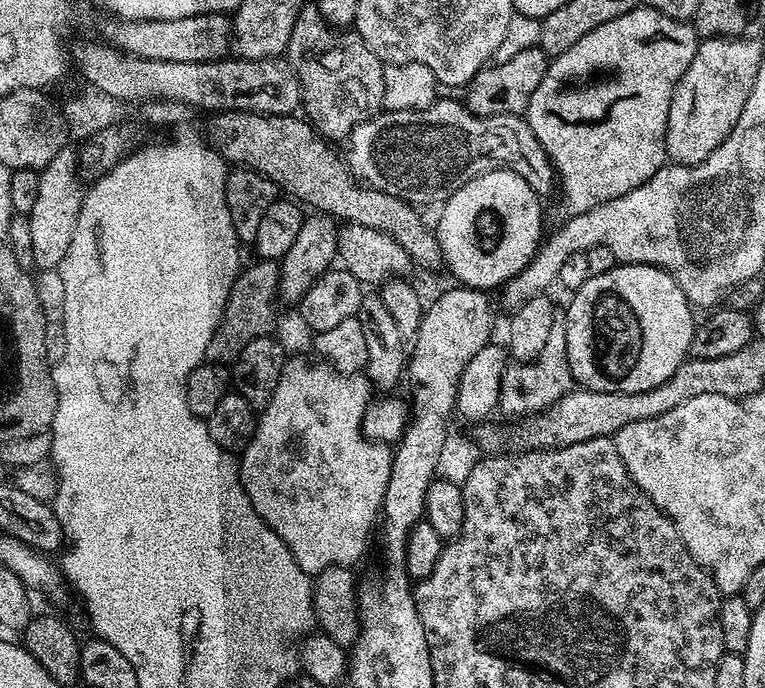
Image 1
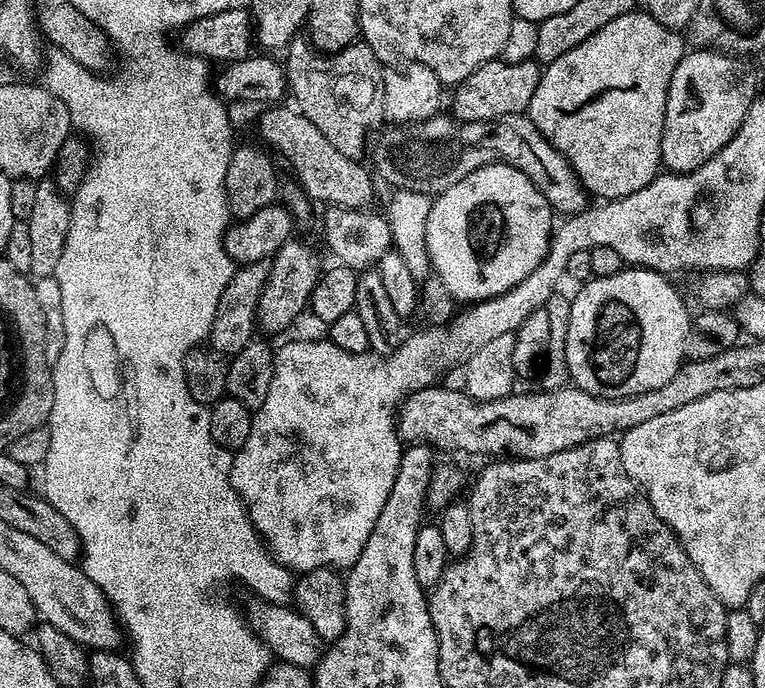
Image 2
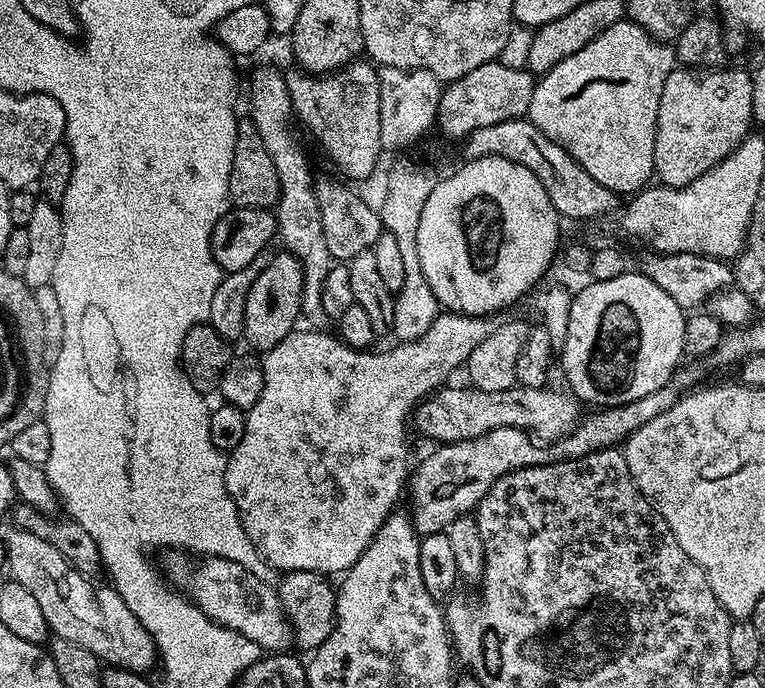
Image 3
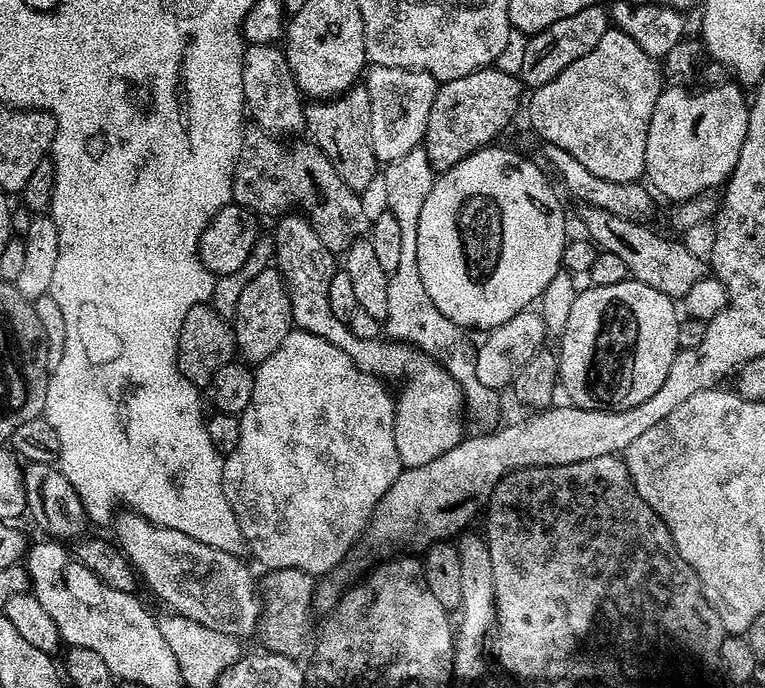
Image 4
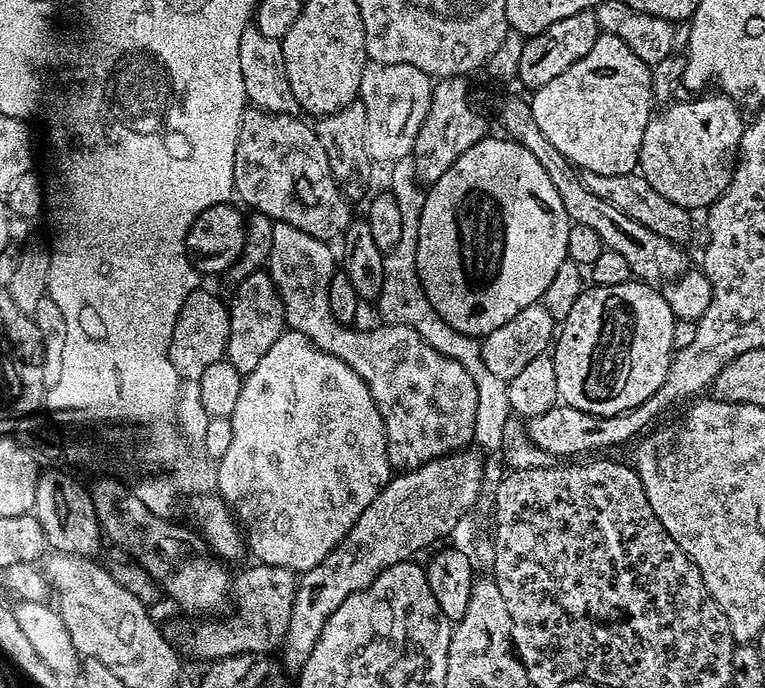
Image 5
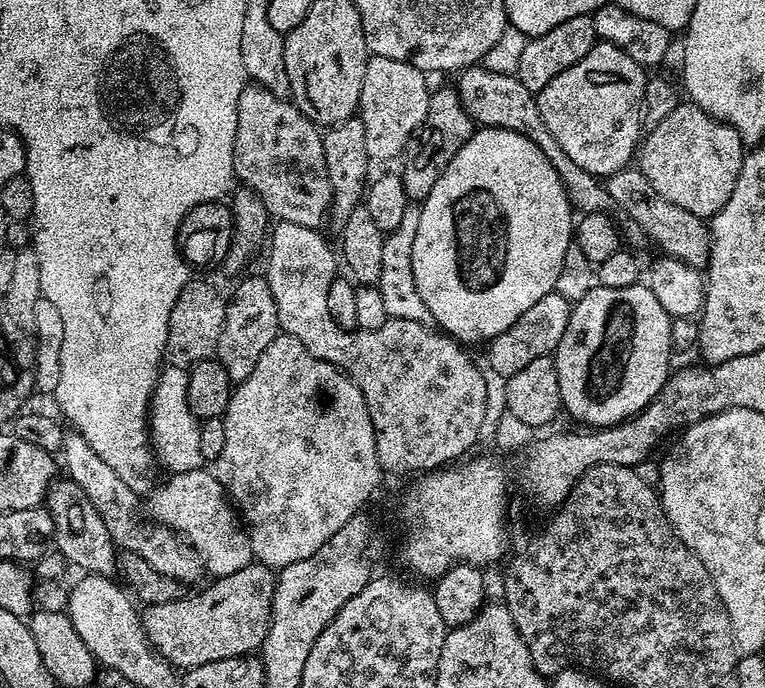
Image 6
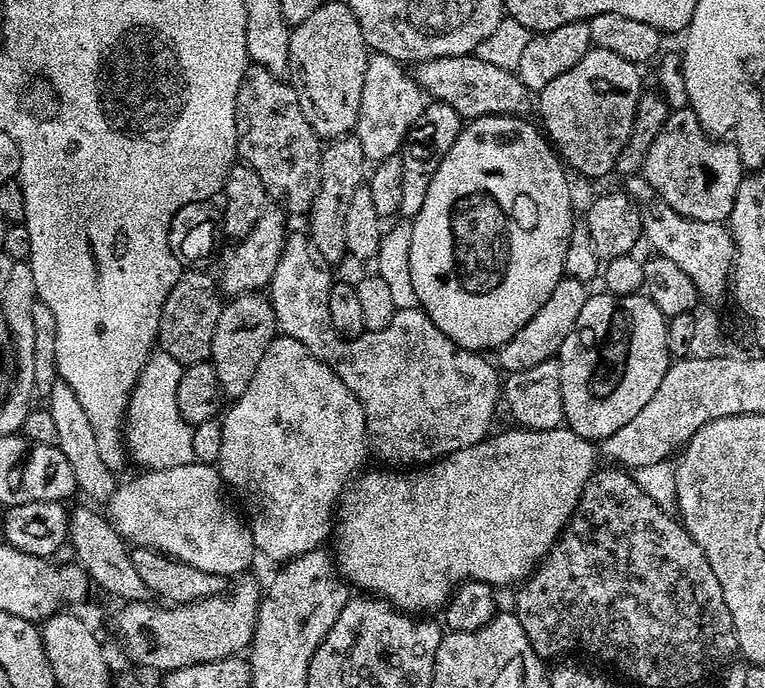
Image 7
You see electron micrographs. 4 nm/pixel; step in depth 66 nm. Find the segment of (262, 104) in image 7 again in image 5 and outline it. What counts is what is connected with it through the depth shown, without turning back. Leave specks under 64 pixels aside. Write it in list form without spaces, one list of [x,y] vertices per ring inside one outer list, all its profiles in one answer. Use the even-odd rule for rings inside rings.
[[[245,107],[244,117],[240,120],[238,146],[234,150],[234,192],[241,205],[249,204],[252,212],[266,214],[277,224],[289,224],[314,238],[325,242],[343,237],[354,219],[353,205],[338,186],[326,158],[322,142],[318,142],[315,127],[299,115],[264,112],[263,109]]]

